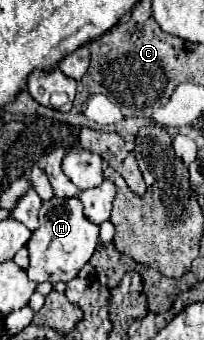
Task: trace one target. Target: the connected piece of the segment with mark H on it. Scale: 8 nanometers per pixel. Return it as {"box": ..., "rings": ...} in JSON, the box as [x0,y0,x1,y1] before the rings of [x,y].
{"box":[27,197,99,283],"rings":[[[53,197],[45,201],[39,211],[39,229],[33,231],[27,247],[29,247],[29,279],[35,283],[57,283],[71,281],[83,269],[83,265],[95,253],[99,243],[99,225],[91,223],[83,215],[83,203],[79,197]]]}

